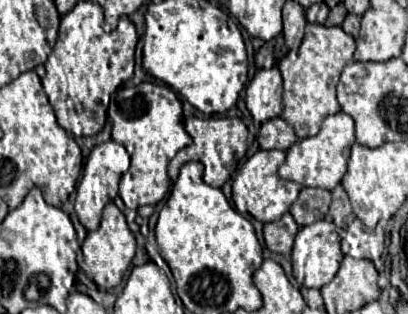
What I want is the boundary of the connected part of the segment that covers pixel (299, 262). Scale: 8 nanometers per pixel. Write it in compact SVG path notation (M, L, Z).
M317 220L309 226L303 226L297 236L295 236L295 244L293 244L293 276L295 280L305 288L321 288L325 284L329 284L333 280L333 276L339 270L339 264L343 260L343 252L339 246L341 238L335 232L335 224L331 220Z

